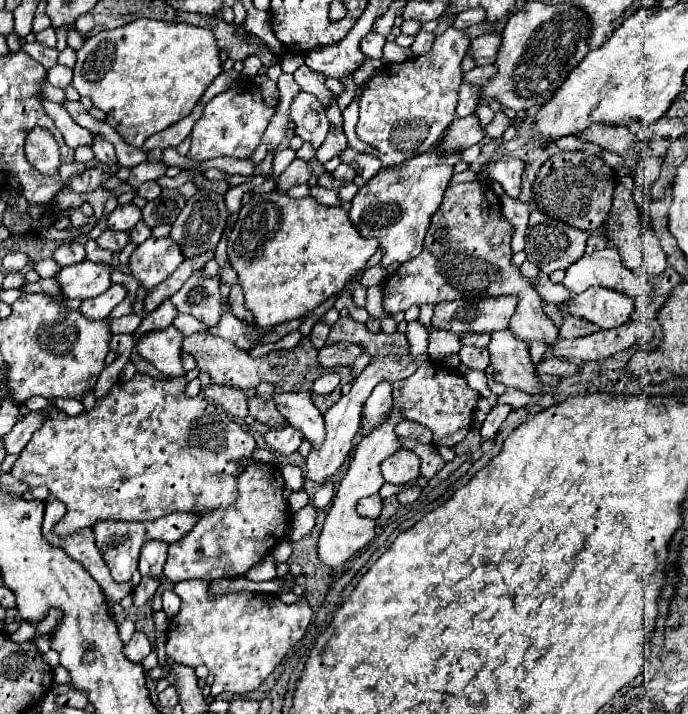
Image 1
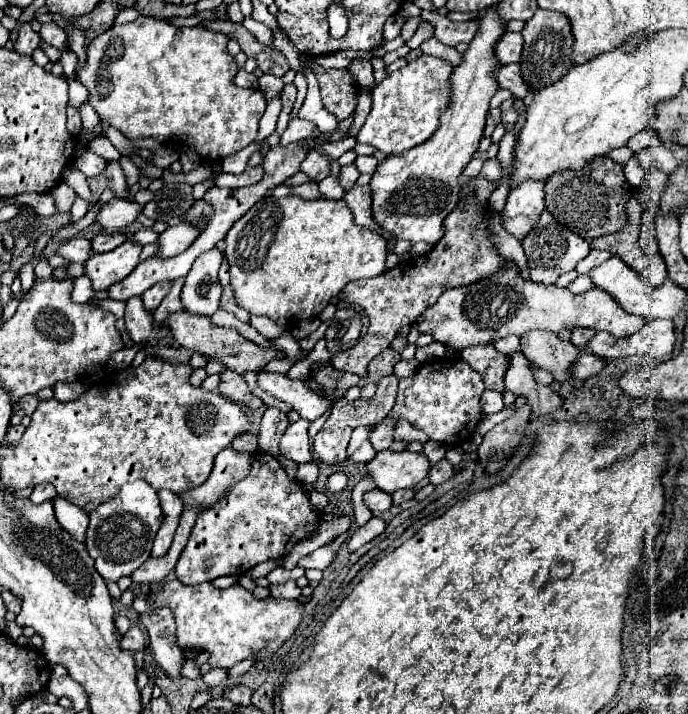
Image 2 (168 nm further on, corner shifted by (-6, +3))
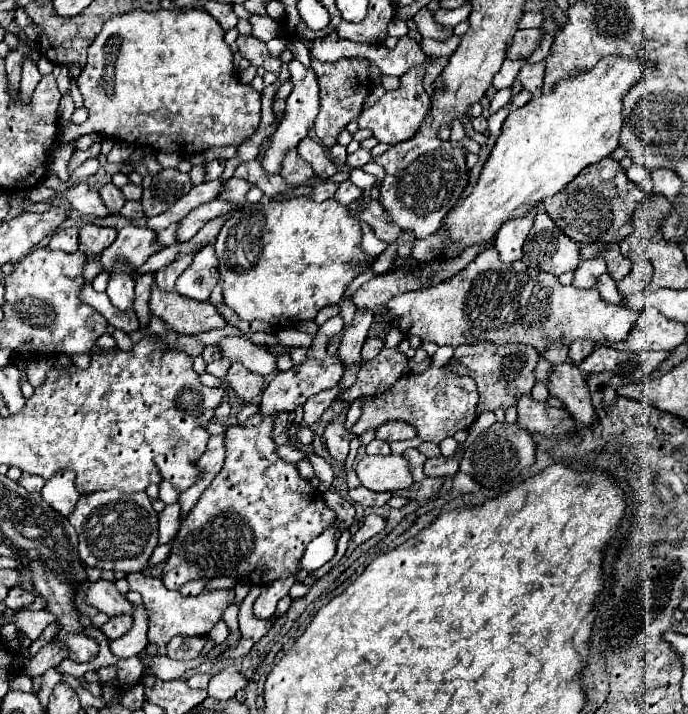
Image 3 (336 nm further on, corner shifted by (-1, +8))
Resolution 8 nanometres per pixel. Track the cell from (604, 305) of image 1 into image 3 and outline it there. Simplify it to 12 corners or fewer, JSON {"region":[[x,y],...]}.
{"region":[[491,247],[397,295],[397,327],[437,345],[625,341],[637,313]]}

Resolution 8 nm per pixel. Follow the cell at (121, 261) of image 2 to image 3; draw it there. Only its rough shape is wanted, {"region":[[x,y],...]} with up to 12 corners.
{"region":[[123,227],[101,253],[109,271],[117,259],[139,267],[163,245],[149,227]]}

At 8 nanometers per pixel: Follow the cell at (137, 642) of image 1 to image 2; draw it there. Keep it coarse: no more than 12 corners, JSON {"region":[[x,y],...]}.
{"region":[[132,624],[120,646],[124,650],[146,650],[142,628]]}

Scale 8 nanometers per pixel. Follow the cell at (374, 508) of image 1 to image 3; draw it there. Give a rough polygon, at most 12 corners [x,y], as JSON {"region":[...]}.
{"region":[[365,487],[349,489],[351,501],[363,507],[381,507],[391,493],[373,493]]}

